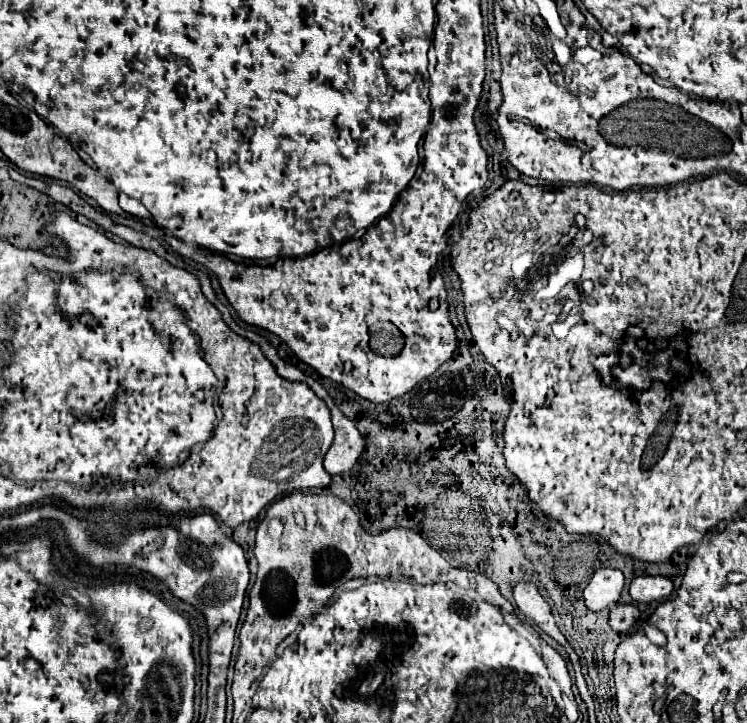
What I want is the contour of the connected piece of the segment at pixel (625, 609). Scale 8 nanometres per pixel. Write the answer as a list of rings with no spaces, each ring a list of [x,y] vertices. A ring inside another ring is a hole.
[[[615,604],[609,614],[609,626],[615,632],[629,632],[639,620],[639,608],[635,604]]]

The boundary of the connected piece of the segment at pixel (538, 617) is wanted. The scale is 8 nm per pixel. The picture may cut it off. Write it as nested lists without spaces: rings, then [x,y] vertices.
[[[519,582],[513,588],[513,598],[517,602],[517,608],[521,610],[521,614],[525,614],[527,618],[531,618],[545,634],[549,634],[551,638],[555,638],[568,654],[568,660],[572,664],[575,672],[575,684],[579,684],[581,690],[585,690],[585,679],[581,672],[581,663],[579,657],[571,648],[569,642],[565,640],[565,636],[559,632],[559,628],[555,626],[555,618],[549,610],[549,604],[543,600],[543,596],[539,594],[537,586],[531,582]]]

